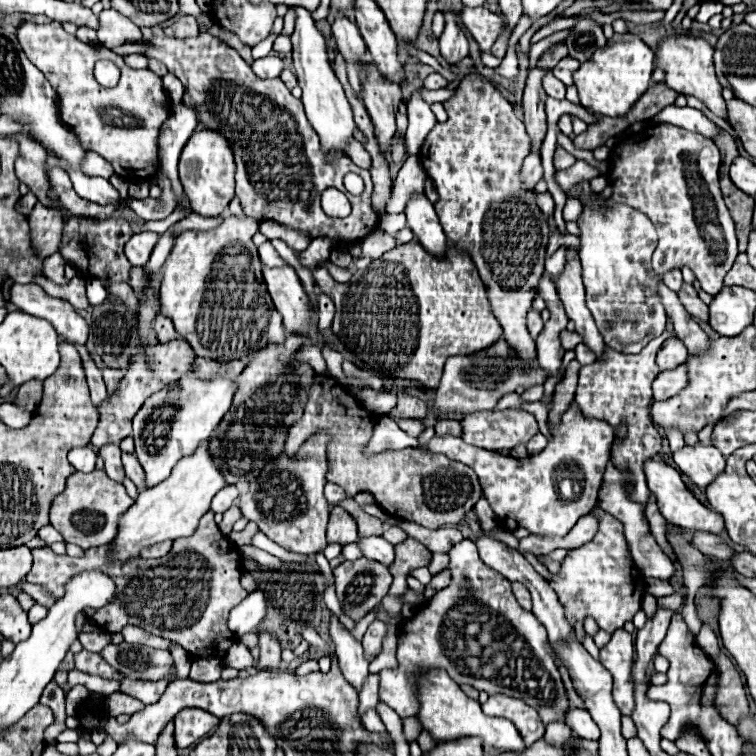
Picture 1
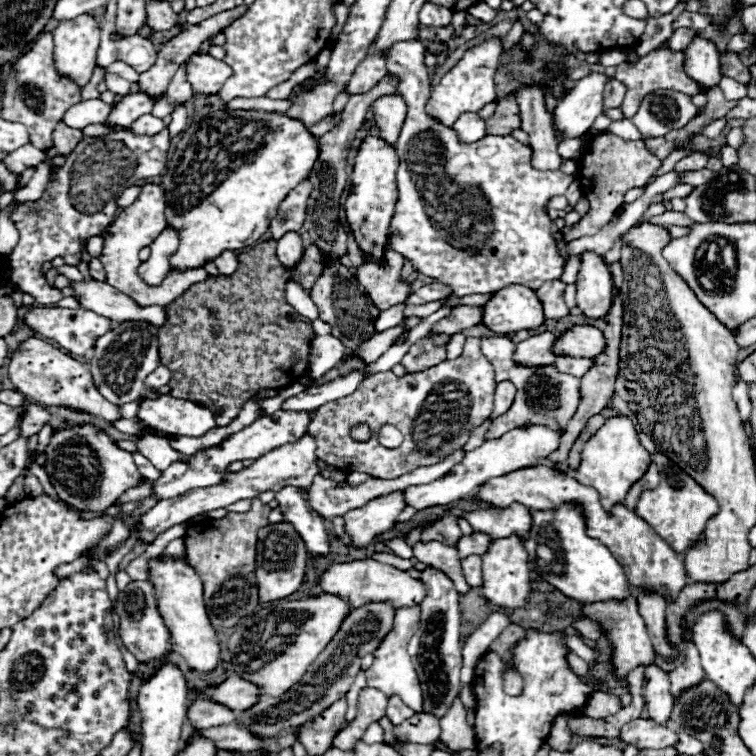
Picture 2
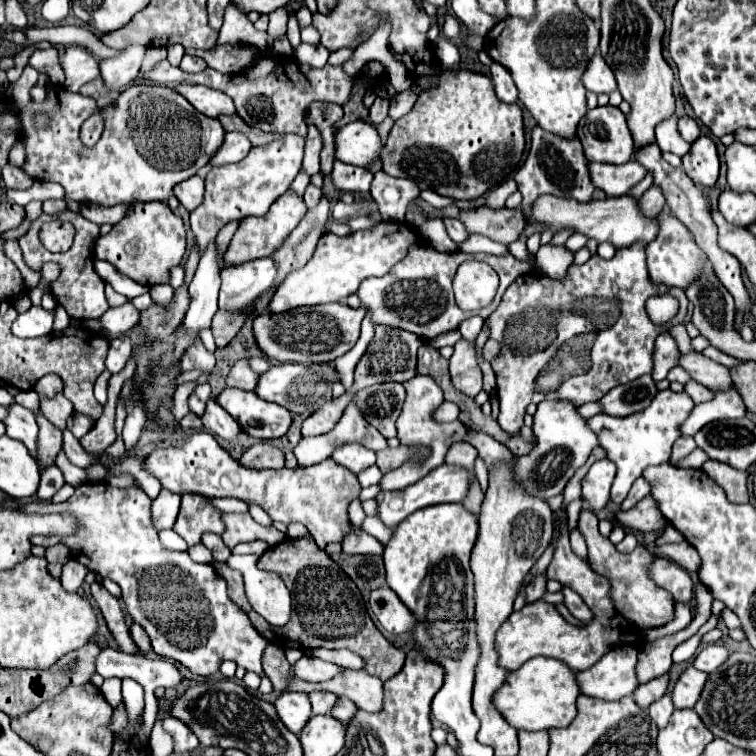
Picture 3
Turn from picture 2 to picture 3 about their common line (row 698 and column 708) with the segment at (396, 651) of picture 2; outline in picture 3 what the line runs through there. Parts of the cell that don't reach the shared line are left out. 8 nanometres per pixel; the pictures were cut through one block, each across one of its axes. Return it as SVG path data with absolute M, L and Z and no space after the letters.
M730 388L728 392L714 392L714 398L710 402L698 404L680 430L682 434L694 436L702 426L706 426L712 420L742 418L744 414L746 414L746 406L742 402L742 396L734 388Z

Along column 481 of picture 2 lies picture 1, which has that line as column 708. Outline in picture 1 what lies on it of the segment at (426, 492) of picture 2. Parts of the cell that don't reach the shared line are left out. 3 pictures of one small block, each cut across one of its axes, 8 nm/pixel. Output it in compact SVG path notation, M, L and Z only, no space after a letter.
M684 446L674 452L674 462L682 474L686 474L700 490L706 490L708 484L726 470L726 458L714 446Z

